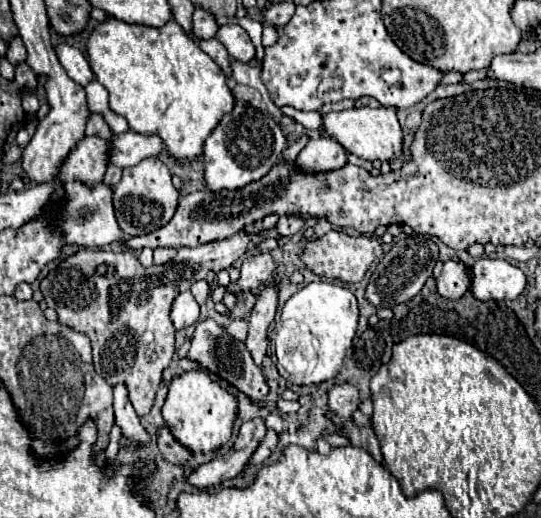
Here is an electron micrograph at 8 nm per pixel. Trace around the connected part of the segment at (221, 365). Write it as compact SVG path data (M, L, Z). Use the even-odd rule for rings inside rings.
M212 319L196 325L196 333L194 333L194 339L192 339L192 345L188 351L188 359L200 363L200 367L218 375L220 379L224 379L226 383L236 387L240 393L248 395L254 403L260 403L262 407L272 407L278 403L278 395L268 389L268 385L262 377L262 371L252 363L252 355L248 355L246 345L242 341L236 341L234 337L230 337L226 333L226 329L222 329Z

